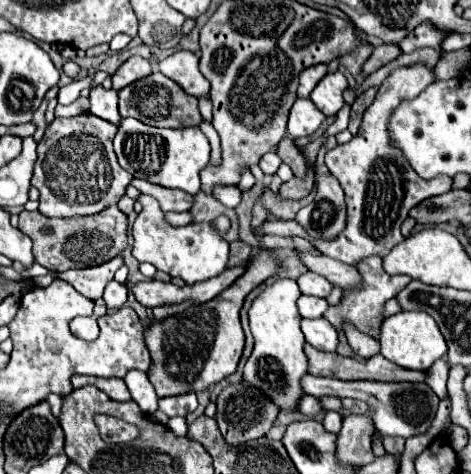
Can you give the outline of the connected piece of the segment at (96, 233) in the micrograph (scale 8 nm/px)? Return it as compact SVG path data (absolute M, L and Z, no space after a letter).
M109 206L93 216L73 216L73 218L47 218L39 210L19 214L19 230L33 240L33 256L41 266L65 272L69 268L99 266L127 248L127 216L117 208Z

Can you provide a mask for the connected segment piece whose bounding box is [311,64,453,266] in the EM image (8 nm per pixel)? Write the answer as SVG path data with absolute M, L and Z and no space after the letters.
M421 64L391 72L389 78L381 84L373 104L365 110L357 136L325 154L325 164L329 172L339 180L349 206L345 238L331 242L311 240L325 256L351 266L357 266L357 260L363 260L365 256L387 256L395 244L405 240L399 228L401 222L409 216L409 210L425 198L445 194L453 188L453 178L435 176L431 180L425 180L417 176L417 172L409 168L409 162L405 162L405 156L401 156L401 150L389 144L389 116L393 116L393 108L397 108L401 100L417 96L431 82L431 68L425 68Z

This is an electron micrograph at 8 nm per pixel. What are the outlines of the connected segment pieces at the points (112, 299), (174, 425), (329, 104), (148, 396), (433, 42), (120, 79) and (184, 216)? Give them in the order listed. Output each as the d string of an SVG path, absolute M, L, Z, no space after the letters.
M111 280L103 292L103 300L107 302L107 308L109 310L117 310L125 304L127 300L127 288L125 284L119 284L117 280Z
M183 416L169 418L167 426L169 426L169 430L171 430L173 434L177 434L177 436L185 436L185 434L187 434L187 428L189 428L189 424L187 424L187 420L185 420Z
M341 72L327 74L311 92L311 100L325 116L335 116L343 106L343 88L347 88L347 80Z
M129 370L125 374L125 384L131 392L131 398L139 404L139 408L145 412L145 414L153 414L157 410L157 400L159 396L155 394L149 378L145 372L139 372L139 370Z
M421 24L405 40L401 40L399 48L401 48L401 52L409 54L409 52L415 52L419 48L429 46L429 48L433 48L441 56L441 54L445 54L443 48L441 48L441 44L443 44L443 40L449 34L451 32L439 32L439 28L433 28L433 24Z
M131 56L127 62L123 62L119 68L117 68L117 72L111 76L111 80L113 80L113 88L115 90L121 90L121 88L125 88L125 84L131 84L131 82L135 82L135 80L139 80L139 78L145 78L145 76L149 76L153 70L151 70L151 64L149 64L149 60L145 60L145 58L141 58L141 56Z
M165 212L165 220L173 226L183 226L187 222L191 222L191 214L189 212Z

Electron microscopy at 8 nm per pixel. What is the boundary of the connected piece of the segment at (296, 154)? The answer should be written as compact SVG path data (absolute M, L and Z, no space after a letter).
M283 136L283 140L277 144L277 156L293 170L297 178L305 176L305 158L289 136Z

